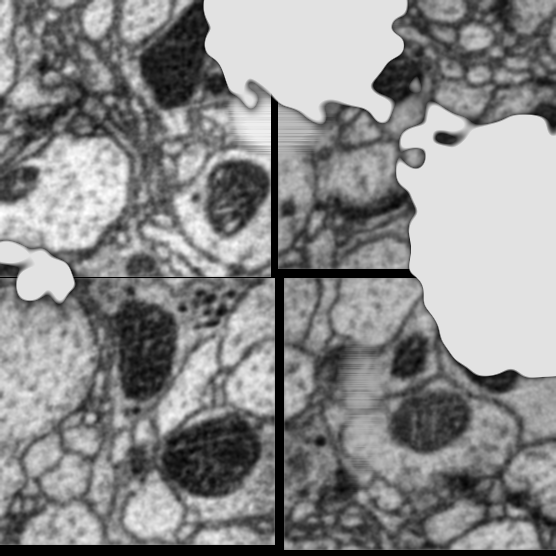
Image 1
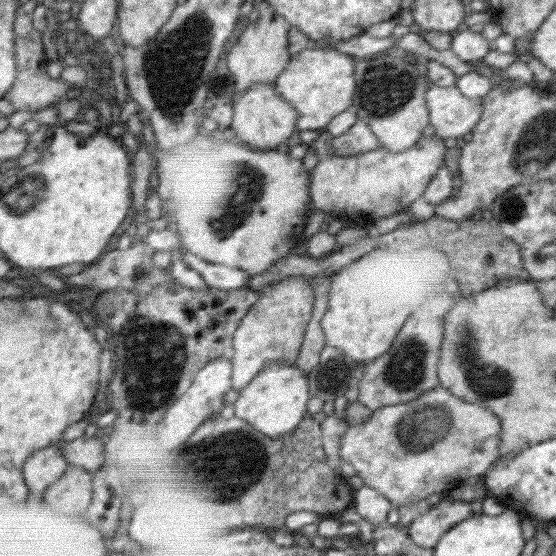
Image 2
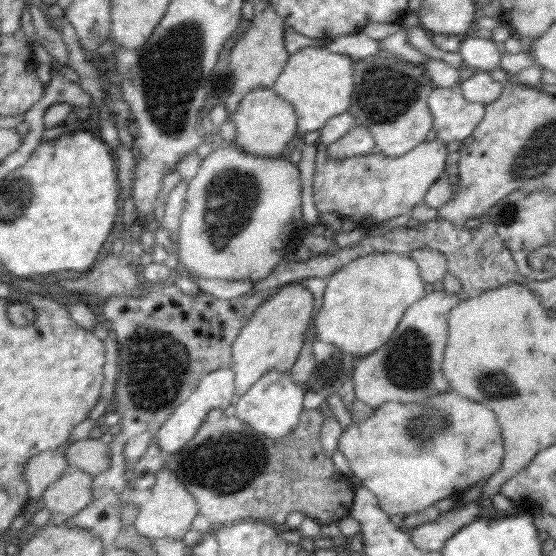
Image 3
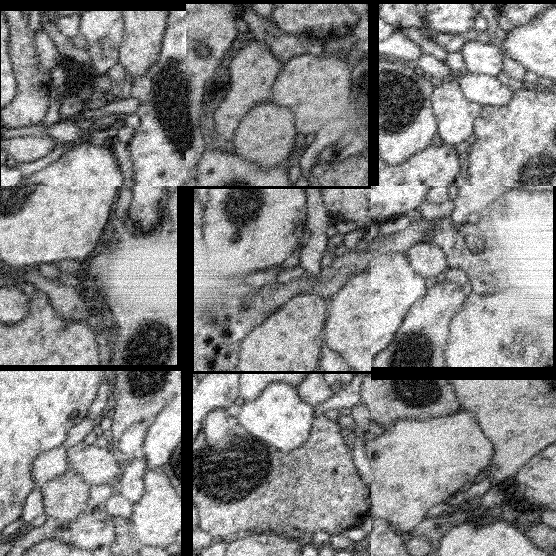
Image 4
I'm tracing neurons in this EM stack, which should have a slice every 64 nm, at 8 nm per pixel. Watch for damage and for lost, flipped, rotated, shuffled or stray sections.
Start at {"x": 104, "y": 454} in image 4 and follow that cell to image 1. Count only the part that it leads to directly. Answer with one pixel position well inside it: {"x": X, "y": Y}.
{"x": 84, "y": 439}

